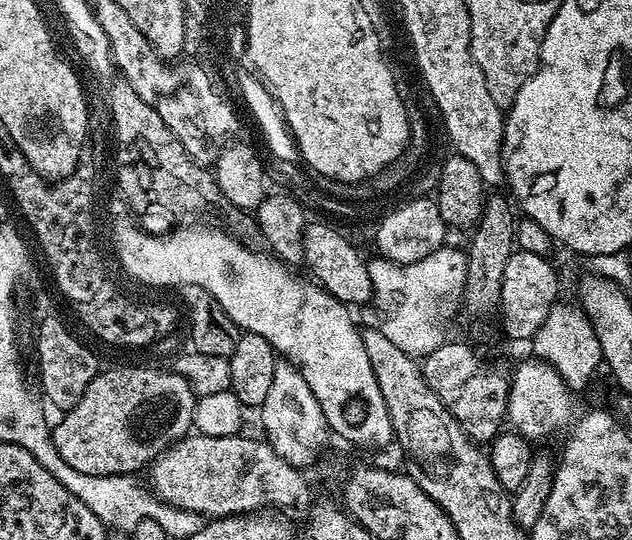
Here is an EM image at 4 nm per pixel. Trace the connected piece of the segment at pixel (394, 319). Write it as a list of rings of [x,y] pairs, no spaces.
[[[442,245],[439,249],[427,254],[425,258],[409,264],[397,264],[382,256],[375,256],[367,260],[367,269],[372,290],[372,303],[376,308],[368,307],[359,318],[366,328],[381,331],[389,342],[395,343],[401,350],[421,360],[437,347],[446,343],[447,324],[462,301],[465,278],[468,274],[466,251],[460,247]]]

